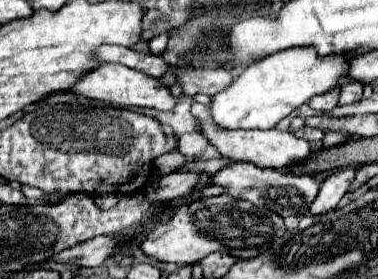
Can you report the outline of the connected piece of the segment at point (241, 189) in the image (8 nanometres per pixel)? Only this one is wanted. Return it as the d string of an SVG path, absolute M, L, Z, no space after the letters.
M230 162L228 166L220 168L216 174L210 176L210 184L222 186L226 194L230 194L236 200L248 200L254 206L270 208L282 218L308 214L308 208L320 188L314 176L308 176L308 174L296 176L282 170L262 170L262 168L256 168L254 164L244 164L244 162Z

